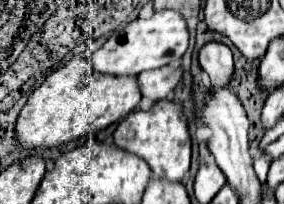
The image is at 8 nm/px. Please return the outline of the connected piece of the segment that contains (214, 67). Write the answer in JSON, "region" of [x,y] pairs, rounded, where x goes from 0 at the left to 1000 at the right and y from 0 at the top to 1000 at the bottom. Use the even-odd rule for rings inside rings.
{"region":[[[761,196],[718,216],[697,294],[704,294],[704,324],[732,353],[746,422],[782,422],[817,392],[817,343],[824,343],[817,245],[796,216]]]}

